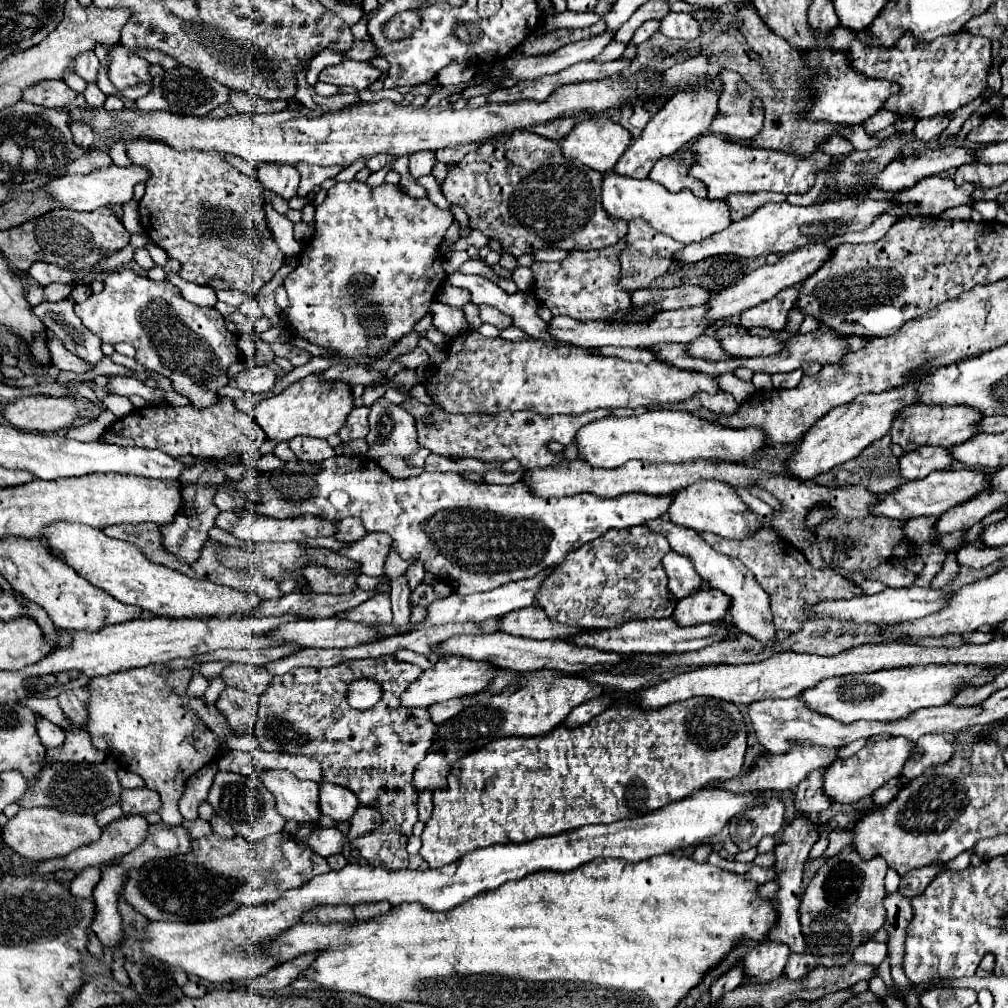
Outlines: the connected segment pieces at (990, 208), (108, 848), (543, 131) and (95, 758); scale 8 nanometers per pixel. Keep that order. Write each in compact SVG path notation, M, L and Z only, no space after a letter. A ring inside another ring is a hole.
M976 201L972 208L977 210L985 221L994 220L996 218L998 203L996 201Z
M138 814L122 816L120 820L110 822L110 824L102 830L102 836L100 836L98 842L94 842L94 844L90 844L90 846L82 846L82 848L78 848L74 854L68 854L68 856L64 856L64 858L38 862L34 870L40 872L40 874L48 874L48 872L56 872L56 870L60 870L60 868L70 868L70 870L74 870L74 872L80 872L80 870L84 870L84 868L88 868L88 866L102 866L102 864L112 862L114 858L120 858L120 856L132 852L140 842L144 842L146 834L148 834L148 822L144 820L144 816L138 816Z
M560 118L556 122L546 122L546 124L538 124L534 126L532 130L544 138L550 138L550 140L562 140L572 128L576 126L576 120L566 120L566 118Z
M84 728L66 732L66 742L62 748L48 750L48 762L62 760L62 762L102 762L106 754L102 750L96 750L90 742L90 734Z

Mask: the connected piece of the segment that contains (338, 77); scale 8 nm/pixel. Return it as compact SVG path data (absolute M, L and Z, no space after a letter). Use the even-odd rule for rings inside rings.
M344 60L336 66L330 66L320 72L320 82L338 84L338 86L354 86L358 90L368 88L382 76L382 70L372 66L370 62L354 62Z

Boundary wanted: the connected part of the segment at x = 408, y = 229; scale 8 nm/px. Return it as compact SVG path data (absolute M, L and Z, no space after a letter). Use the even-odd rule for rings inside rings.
M358 180L336 182L336 186L332 186L328 190L326 200L320 206L316 206L316 236L302 244L304 252L300 254L300 266L284 280L284 288L286 288L288 298L290 298L290 308L288 308L288 322L290 322L290 326L304 340L308 340L308 342L312 342L316 346L324 346L324 348L340 352L340 360L356 362L356 360L360 360L364 356L378 358L388 348L392 348L402 336L412 332L414 324L428 314L430 302L436 296L440 280L446 278L446 274L442 270L442 258L440 258L438 248L440 248L440 242L442 242L446 230L452 226L452 222L454 222L454 214L450 210L440 210L428 198L410 198L400 186L382 184L378 188L370 188L370 186L366 186L366 184L358 182Z

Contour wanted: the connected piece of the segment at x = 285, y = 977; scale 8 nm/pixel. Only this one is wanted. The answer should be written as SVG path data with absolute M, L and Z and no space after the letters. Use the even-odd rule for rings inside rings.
M302 954L298 958L294 958L292 962L284 962L278 968L270 970L266 976L258 978L252 982L252 990L262 992L262 990L280 990L284 986L288 986L290 982L294 982L304 970L308 970L308 966L312 966L312 958L316 958L316 954Z

